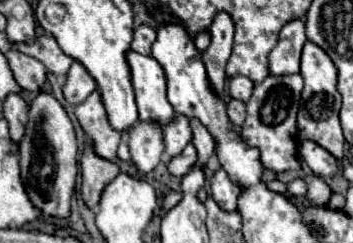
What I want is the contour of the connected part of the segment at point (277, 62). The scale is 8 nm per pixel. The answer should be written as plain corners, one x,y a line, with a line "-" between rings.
289,21
279,33
279,43
269,53
269,75
293,75
299,73
301,49
305,45
303,21

